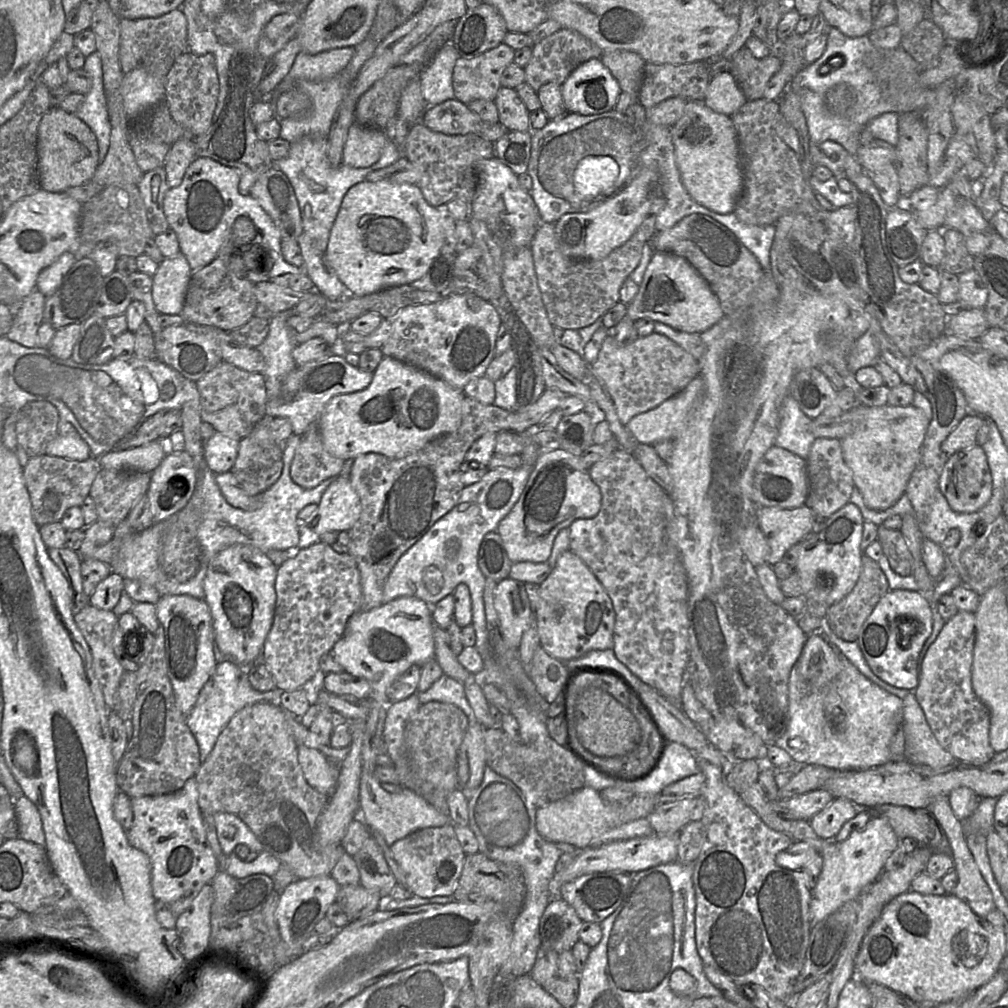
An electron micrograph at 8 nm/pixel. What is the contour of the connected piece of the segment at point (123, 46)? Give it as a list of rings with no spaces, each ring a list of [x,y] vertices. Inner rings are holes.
[[[181,8],[156,18],[122,19],[120,22],[119,61],[124,74],[143,68],[166,83],[176,59],[188,52],[187,19]]]

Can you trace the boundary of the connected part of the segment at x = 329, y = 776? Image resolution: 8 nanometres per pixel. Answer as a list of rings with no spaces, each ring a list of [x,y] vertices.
[[[316,701],[314,704],[317,705],[318,711],[309,729],[304,727],[297,720],[297,716],[290,712],[285,712],[285,721],[288,731],[296,743],[298,761],[306,781],[314,789],[329,797],[336,787],[343,763],[349,754],[350,746],[343,749],[330,747],[331,734],[334,728],[332,724],[334,711],[327,704],[318,704]]]

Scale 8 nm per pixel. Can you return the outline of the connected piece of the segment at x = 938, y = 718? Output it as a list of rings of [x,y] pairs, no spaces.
[[[959,611],[927,650],[915,690],[916,699],[939,744],[957,761],[984,765],[995,754],[989,741],[990,714],[972,687],[975,614]]]

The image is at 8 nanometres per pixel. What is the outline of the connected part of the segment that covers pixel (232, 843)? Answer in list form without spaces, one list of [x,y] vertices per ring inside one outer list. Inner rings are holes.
[[[218,812],[214,815],[214,821],[218,842],[225,858],[240,844],[248,846],[251,852],[263,851],[263,845],[238,816],[228,812]]]

